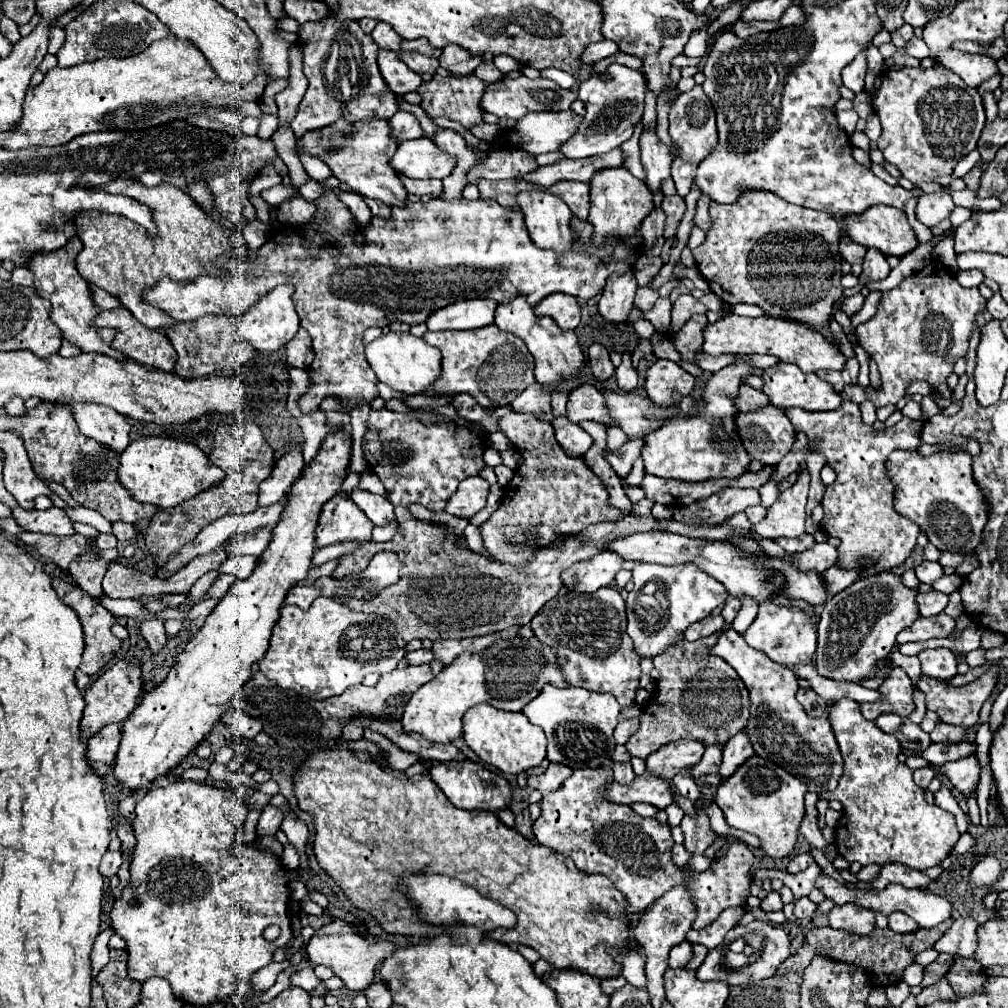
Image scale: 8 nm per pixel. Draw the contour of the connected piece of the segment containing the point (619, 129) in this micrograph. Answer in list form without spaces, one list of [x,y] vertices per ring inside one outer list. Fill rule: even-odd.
[[[611,63],[605,73],[591,71],[591,77],[581,83],[579,99],[585,103],[587,113],[585,113],[585,119],[583,119],[577,135],[573,135],[571,141],[563,143],[563,147],[561,147],[563,155],[569,159],[603,155],[603,153],[619,147],[633,135],[635,125],[643,117],[645,91],[647,91],[647,81],[643,79],[643,73],[629,69],[625,65],[619,65],[619,63]],[[605,73],[611,75],[611,79],[603,79]]]

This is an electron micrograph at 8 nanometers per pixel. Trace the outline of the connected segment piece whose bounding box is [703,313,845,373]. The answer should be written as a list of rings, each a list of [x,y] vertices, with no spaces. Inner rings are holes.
[[[729,313],[715,323],[707,323],[703,329],[703,339],[703,353],[707,355],[769,353],[777,355],[785,363],[797,363],[805,373],[815,373],[819,369],[843,369],[845,365],[845,357],[821,333],[803,323],[781,317],[739,317]]]

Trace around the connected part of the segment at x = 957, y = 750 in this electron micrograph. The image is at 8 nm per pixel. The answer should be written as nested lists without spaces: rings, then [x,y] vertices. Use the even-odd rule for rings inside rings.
[[[933,743],[923,753],[919,753],[923,759],[927,759],[931,765],[945,765],[949,761],[957,761],[967,757],[967,753],[975,753],[977,743]]]

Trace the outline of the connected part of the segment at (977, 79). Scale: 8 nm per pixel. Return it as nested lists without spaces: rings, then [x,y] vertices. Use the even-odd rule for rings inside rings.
[[[955,49],[939,53],[937,59],[945,67],[949,67],[953,73],[957,73],[971,87],[979,87],[983,81],[991,79],[999,71],[995,59],[985,55],[971,55],[971,53],[963,53]]]

